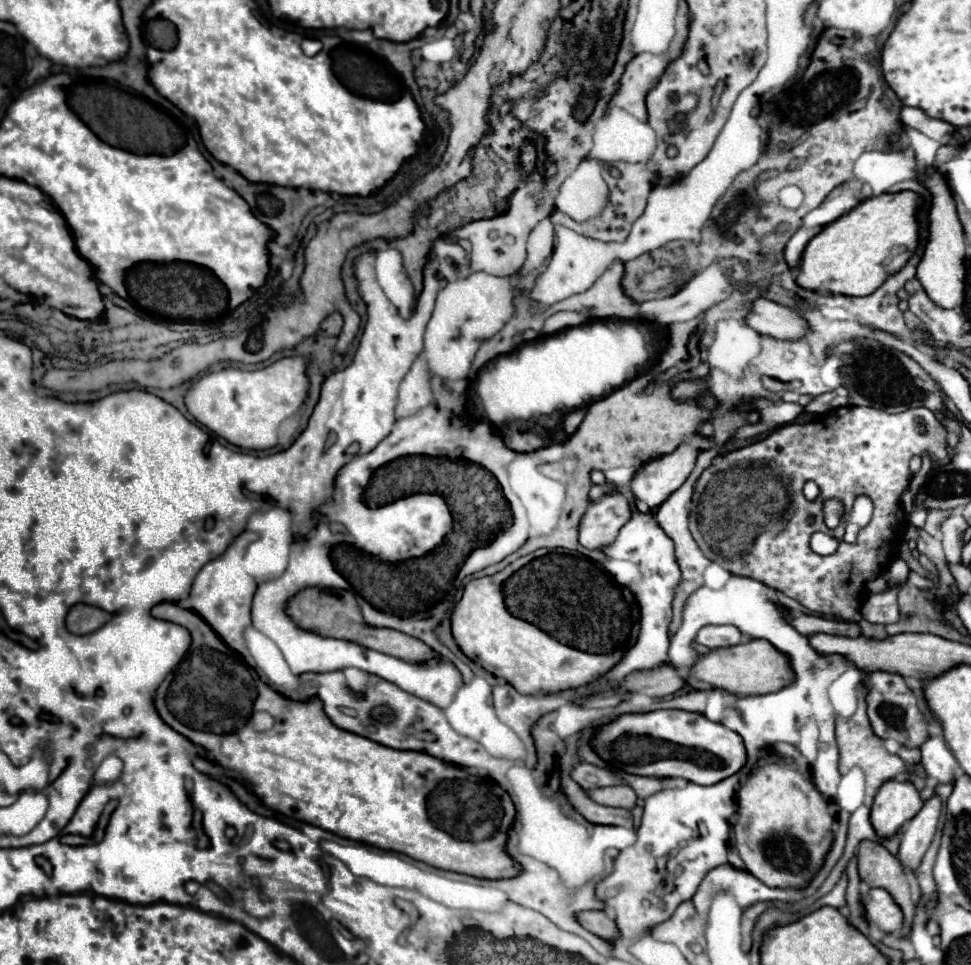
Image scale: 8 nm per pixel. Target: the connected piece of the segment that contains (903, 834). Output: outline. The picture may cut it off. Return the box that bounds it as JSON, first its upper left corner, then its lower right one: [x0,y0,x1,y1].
[898,794,942,868]

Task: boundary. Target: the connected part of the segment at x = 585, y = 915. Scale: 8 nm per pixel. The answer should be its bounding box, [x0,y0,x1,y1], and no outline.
[578,910,618,942]

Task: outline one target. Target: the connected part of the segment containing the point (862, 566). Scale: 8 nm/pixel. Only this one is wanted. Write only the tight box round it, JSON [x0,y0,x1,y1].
[694,406,948,620]

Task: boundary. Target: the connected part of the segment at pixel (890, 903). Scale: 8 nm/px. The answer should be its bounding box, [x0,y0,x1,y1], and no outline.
[864,888,904,932]

